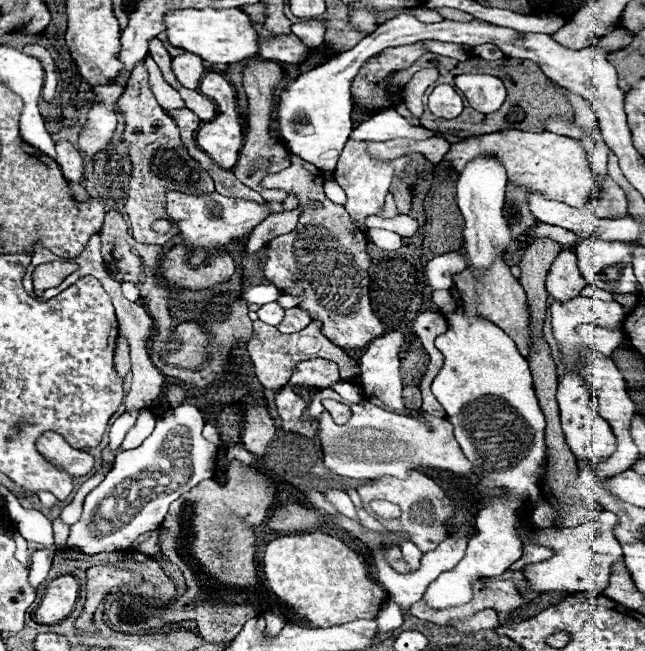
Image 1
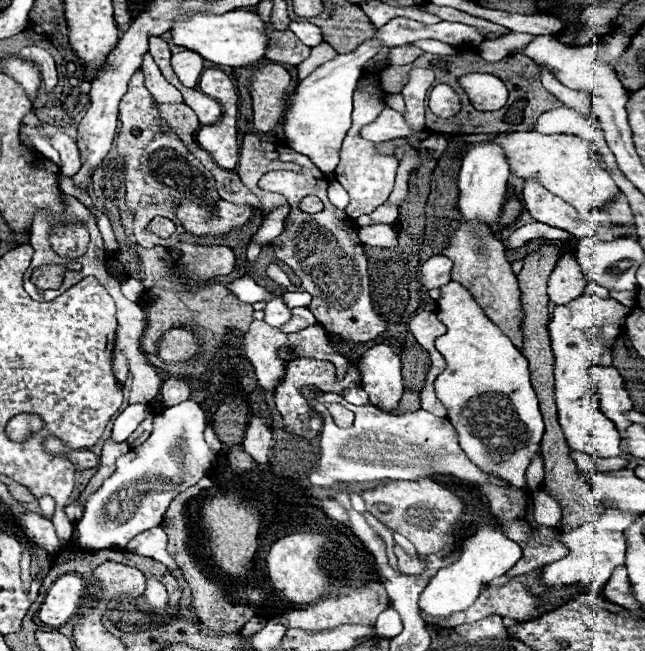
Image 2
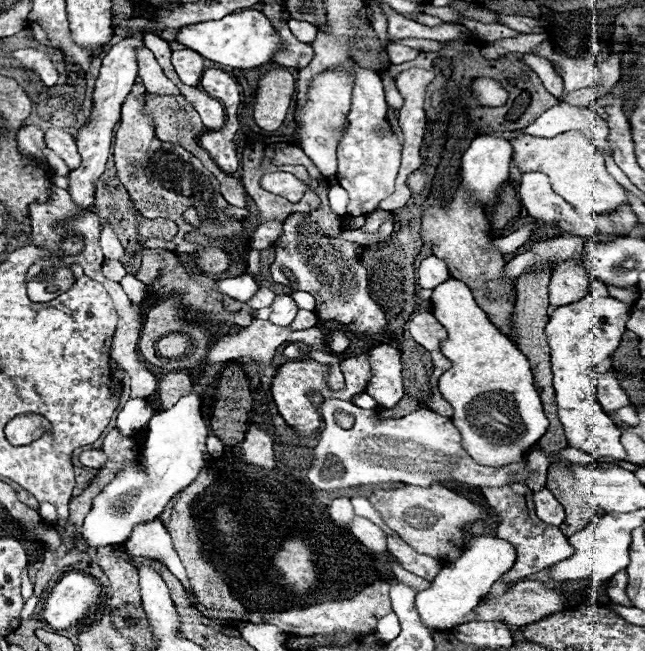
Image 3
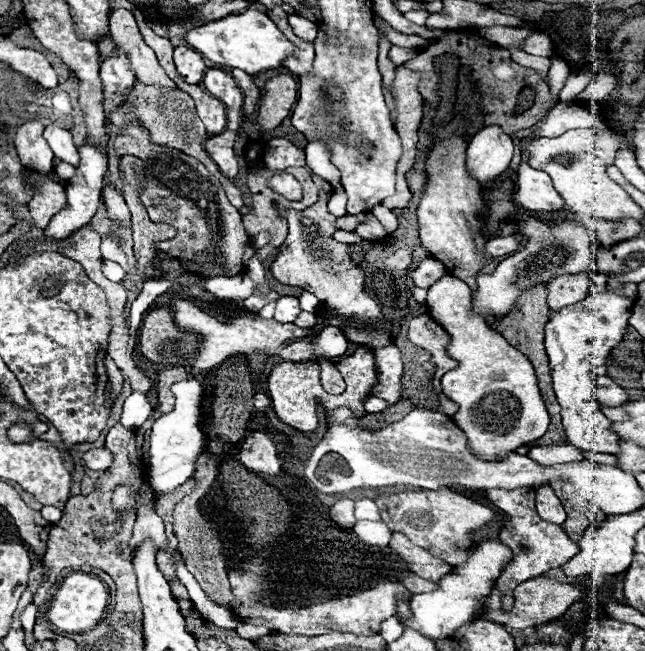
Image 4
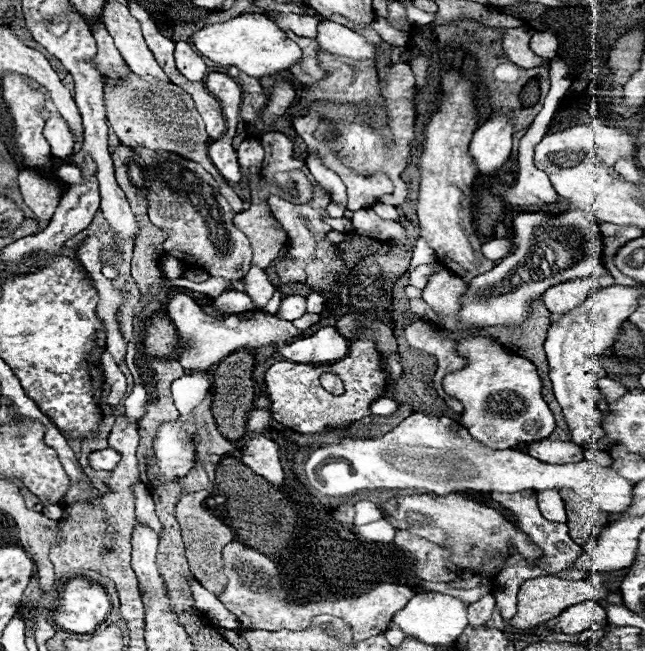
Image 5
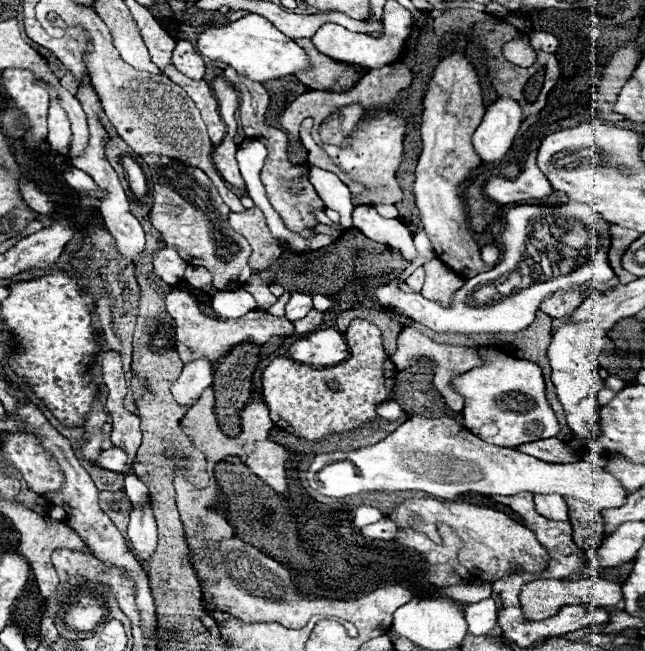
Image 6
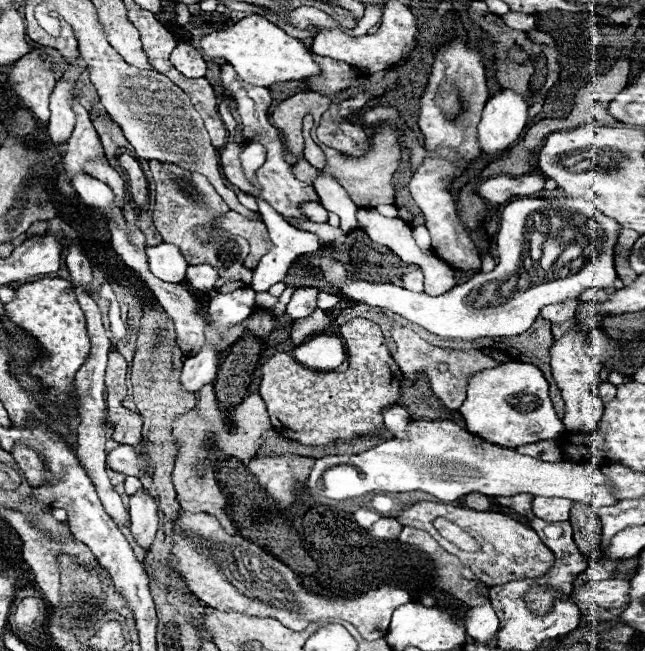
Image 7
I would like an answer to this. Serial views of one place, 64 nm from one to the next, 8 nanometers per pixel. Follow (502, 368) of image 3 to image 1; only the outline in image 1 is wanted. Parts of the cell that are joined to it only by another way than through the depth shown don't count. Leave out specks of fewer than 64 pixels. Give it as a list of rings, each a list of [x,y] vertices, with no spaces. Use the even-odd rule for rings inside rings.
[[[450,288],[450,294],[456,302],[456,308],[454,308],[454,312],[446,314],[448,332],[436,338],[436,348],[444,354],[444,366],[432,382],[432,394],[444,406],[446,418],[452,422],[454,436],[456,436],[458,444],[462,446],[466,458],[474,466],[482,468],[482,470],[476,470],[478,478],[480,478],[476,482],[484,488],[486,502],[482,504],[482,508],[476,516],[478,534],[468,542],[468,550],[466,550],[466,556],[462,558],[462,562],[456,568],[442,572],[428,586],[424,600],[432,608],[450,608],[450,606],[466,604],[472,598],[472,586],[470,586],[472,580],[498,576],[498,574],[506,572],[522,556],[522,538],[518,534],[522,520],[520,520],[518,512],[532,514],[532,510],[536,508],[536,504],[542,496],[540,484],[546,478],[546,466],[548,466],[546,440],[544,440],[546,418],[544,418],[544,412],[540,410],[538,398],[534,394],[528,360],[524,356],[520,356],[516,344],[502,328],[490,324],[488,320],[478,320],[478,318],[466,316],[460,306],[460,292],[456,288]]]

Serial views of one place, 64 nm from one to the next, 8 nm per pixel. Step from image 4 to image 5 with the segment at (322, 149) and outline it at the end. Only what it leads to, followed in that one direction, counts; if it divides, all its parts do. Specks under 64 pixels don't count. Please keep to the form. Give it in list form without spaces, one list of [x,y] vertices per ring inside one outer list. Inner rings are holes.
[[[314,152],[308,154],[306,166],[308,166],[308,170],[312,172],[312,176],[318,180],[318,184],[332,196],[332,202],[338,202],[338,204],[346,206],[346,186],[342,184],[340,176],[338,176],[334,170],[326,168],[326,166],[322,164],[322,160],[320,160]]]

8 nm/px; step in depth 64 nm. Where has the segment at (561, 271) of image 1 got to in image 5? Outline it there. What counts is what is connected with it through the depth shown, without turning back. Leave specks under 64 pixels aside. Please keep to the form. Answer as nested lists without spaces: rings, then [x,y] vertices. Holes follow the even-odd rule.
[[[576,278],[568,282],[554,284],[544,292],[544,304],[552,314],[564,314],[566,310],[574,310],[578,304],[586,300],[588,294],[596,290],[594,278]]]

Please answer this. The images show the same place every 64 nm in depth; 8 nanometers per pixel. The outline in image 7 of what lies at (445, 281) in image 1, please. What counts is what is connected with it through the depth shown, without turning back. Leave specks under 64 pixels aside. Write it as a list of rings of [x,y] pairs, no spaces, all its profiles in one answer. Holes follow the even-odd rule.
[[[414,270],[414,272],[410,272],[410,274],[406,274],[406,276],[402,278],[404,286],[406,286],[408,290],[414,290],[414,292],[422,292],[422,280],[424,280],[422,270]]]

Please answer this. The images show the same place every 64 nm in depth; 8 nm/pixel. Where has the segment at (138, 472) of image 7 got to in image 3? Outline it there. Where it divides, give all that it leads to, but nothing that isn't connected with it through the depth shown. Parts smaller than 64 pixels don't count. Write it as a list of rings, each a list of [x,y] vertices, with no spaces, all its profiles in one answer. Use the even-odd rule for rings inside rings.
[[[84,450],[78,458],[80,458],[82,466],[96,468],[96,470],[100,470],[104,466],[104,462],[106,462],[106,456],[104,456],[102,450]]]

